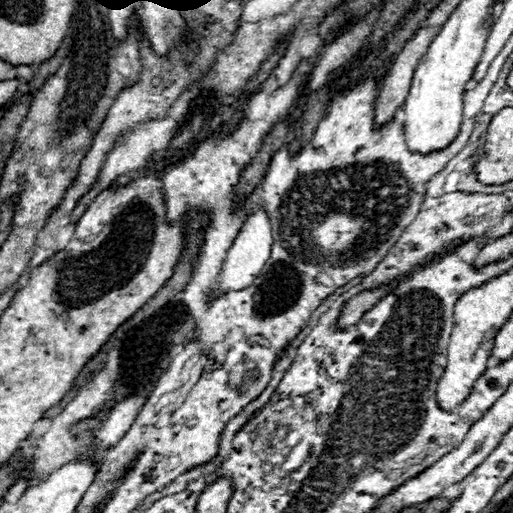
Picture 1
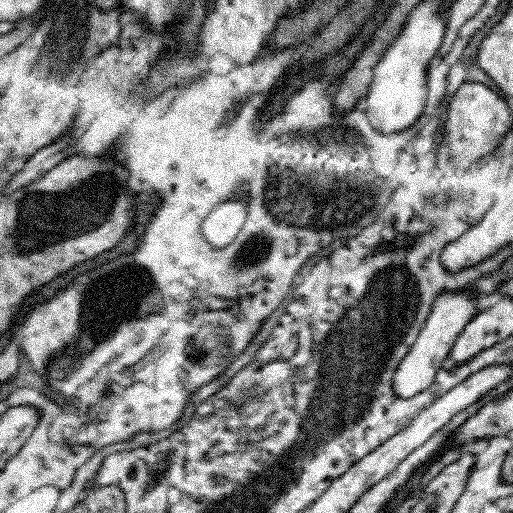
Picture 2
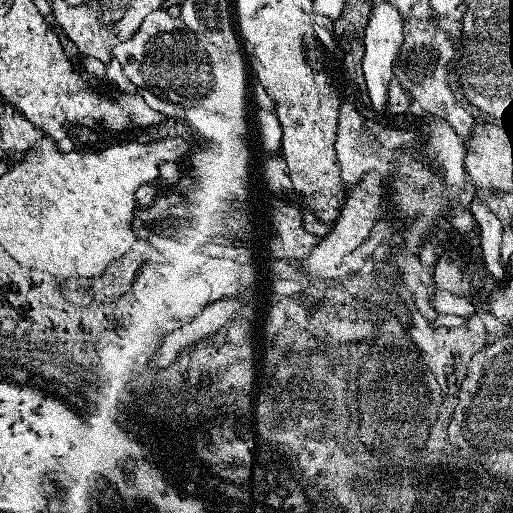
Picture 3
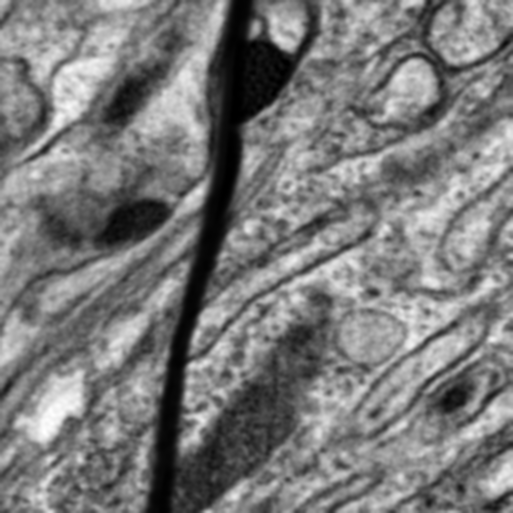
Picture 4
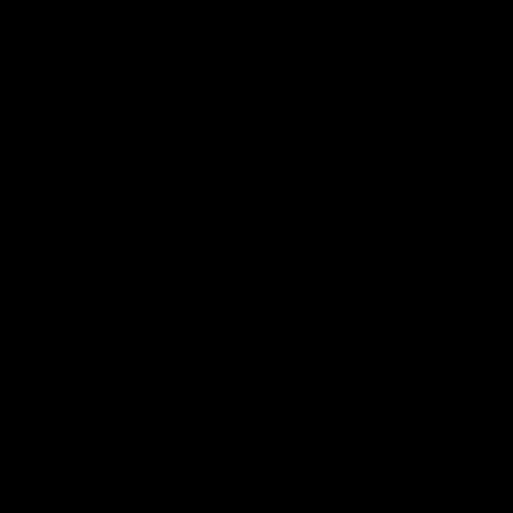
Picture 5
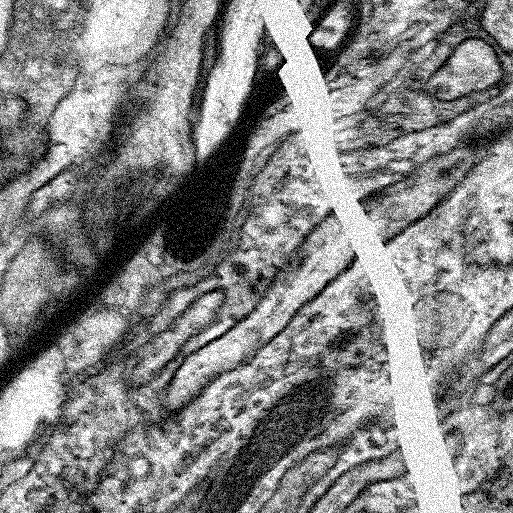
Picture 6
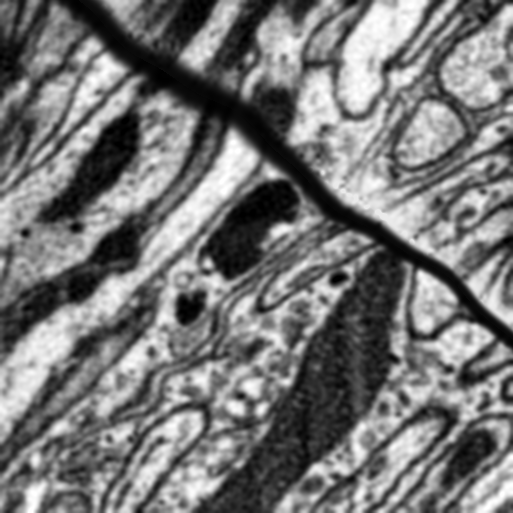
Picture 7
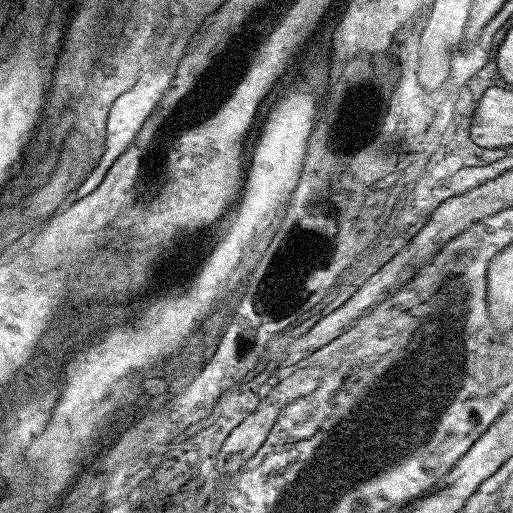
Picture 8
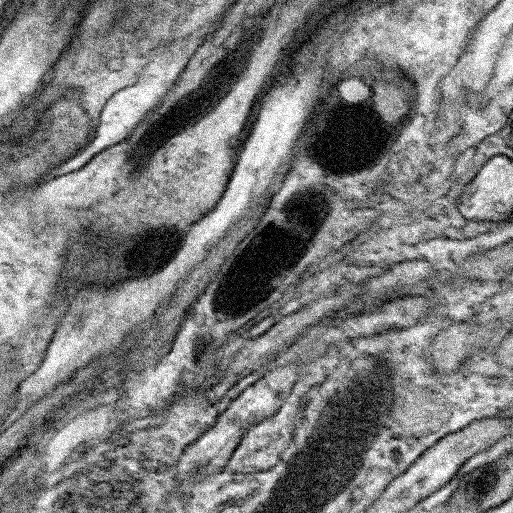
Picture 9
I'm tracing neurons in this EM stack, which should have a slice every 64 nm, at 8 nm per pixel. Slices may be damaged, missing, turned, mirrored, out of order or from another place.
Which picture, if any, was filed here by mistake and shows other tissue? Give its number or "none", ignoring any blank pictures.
3

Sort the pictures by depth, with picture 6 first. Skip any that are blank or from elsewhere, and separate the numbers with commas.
6, 4, 9, 8, 7, 1, 2

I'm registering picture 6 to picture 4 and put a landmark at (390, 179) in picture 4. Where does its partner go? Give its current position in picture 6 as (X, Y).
(467, 145)

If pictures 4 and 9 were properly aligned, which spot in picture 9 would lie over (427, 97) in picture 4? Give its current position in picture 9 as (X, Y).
(510, 195)

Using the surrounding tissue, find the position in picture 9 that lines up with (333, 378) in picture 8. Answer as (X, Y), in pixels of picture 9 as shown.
(290, 396)

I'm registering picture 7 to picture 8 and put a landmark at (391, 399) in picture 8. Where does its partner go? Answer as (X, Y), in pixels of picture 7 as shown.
(332, 369)

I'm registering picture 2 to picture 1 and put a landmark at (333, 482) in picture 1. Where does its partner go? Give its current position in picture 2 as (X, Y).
(309, 455)

